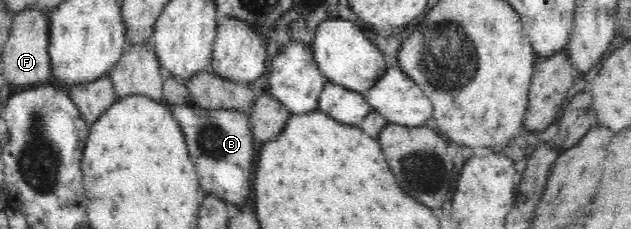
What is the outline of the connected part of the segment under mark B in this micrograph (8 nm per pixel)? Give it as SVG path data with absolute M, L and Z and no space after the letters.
M172 105L170 108L184 133L204 194L214 195L232 208L243 204L252 190L250 184L254 168L254 137L248 113L216 108L206 110L197 105Z

